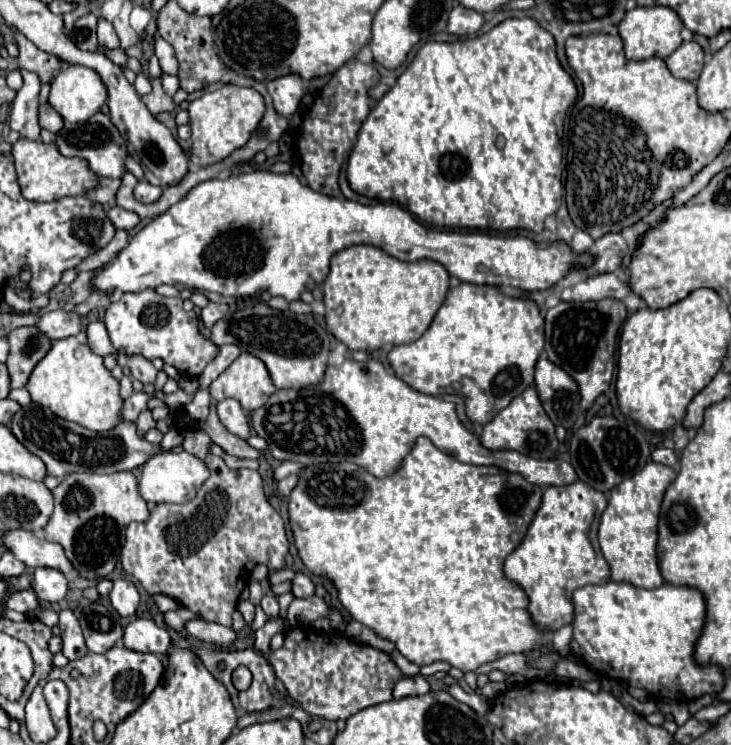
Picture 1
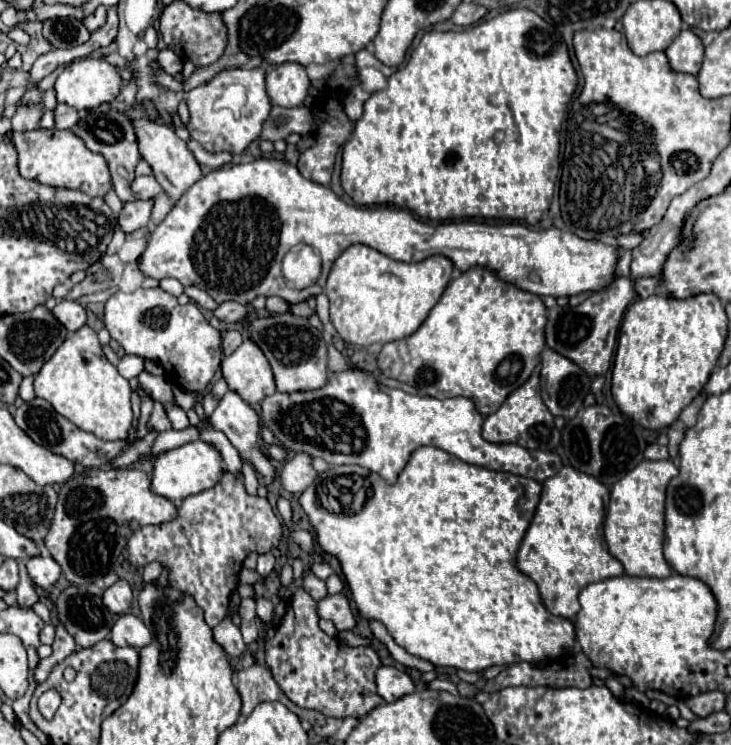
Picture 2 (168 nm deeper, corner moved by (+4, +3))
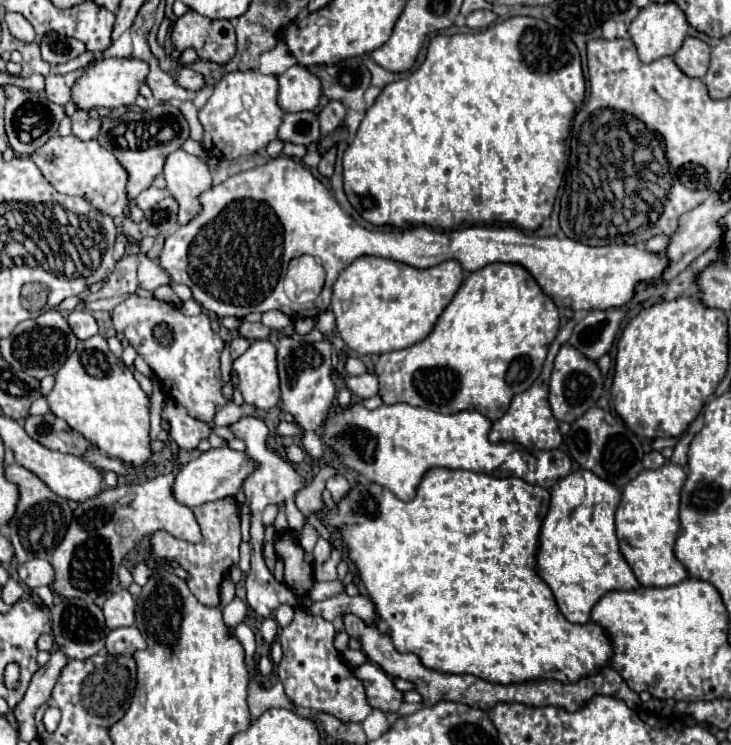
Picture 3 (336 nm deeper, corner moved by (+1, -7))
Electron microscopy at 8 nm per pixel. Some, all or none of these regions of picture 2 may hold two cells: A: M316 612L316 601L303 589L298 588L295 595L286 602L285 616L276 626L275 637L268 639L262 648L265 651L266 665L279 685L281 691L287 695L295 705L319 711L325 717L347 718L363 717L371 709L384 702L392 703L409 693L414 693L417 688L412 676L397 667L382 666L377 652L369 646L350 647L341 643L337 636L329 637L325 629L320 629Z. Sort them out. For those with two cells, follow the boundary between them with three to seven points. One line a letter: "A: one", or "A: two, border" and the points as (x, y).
A: two, border (381, 666), (375, 673), (375, 687), (376, 692), (384, 701)

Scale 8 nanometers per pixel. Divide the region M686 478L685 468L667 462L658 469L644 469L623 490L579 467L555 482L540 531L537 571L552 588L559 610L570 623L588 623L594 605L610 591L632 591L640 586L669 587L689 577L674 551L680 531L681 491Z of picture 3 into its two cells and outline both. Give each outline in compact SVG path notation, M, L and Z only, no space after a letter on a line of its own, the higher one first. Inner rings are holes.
M671 462L658 469L644 469L621 490L615 514L620 552L630 564L643 587L669 587L689 577L678 561L674 548L680 531L681 491L687 478L686 469Z
M579 467L557 480L550 490L551 501L539 537L538 575L552 588L559 610L570 623L588 623L594 605L603 595L640 587L632 567L620 552L616 534L615 514L621 490Z

